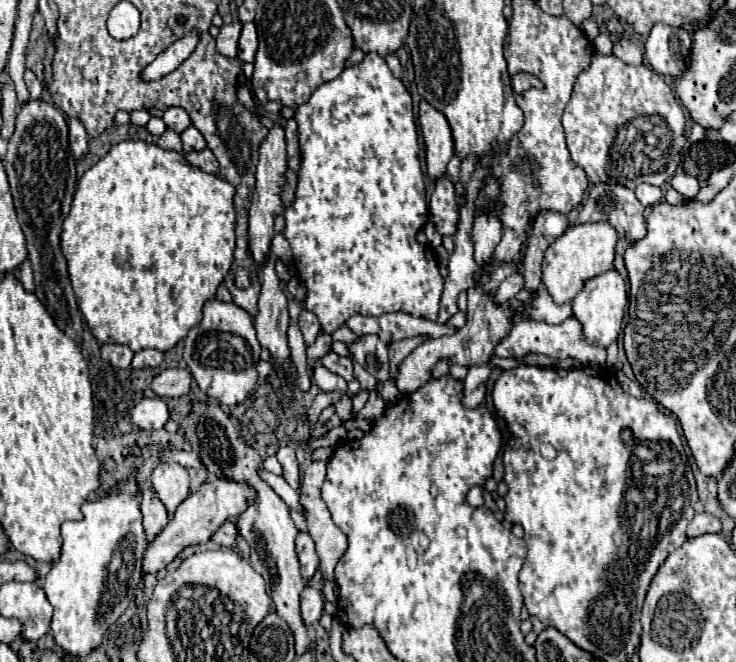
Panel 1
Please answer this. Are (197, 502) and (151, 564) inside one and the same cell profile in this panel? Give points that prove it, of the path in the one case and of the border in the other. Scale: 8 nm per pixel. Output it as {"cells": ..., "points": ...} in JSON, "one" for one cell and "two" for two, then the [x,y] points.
{"cells":"one","points":[[170,533]]}

